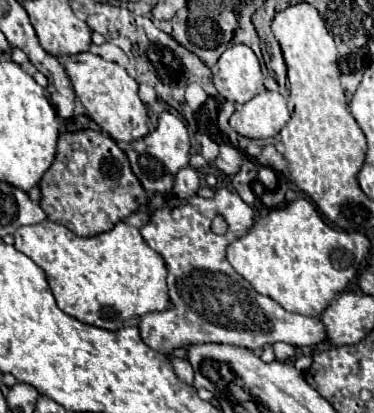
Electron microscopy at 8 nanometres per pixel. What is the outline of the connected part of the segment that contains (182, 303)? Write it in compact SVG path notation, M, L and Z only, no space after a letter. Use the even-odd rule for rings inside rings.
M220 187L214 199L194 195L186 201L172 201L170 197L162 207L152 209L150 203L146 203L140 209L148 215L148 223L140 233L148 247L158 251L168 265L168 293L174 303L172 309L154 311L142 317L138 329L142 341L151 349L173 359L172 351L188 343L224 343L260 353L264 345L276 341L290 345L316 345L324 341L324 325L318 317L286 311L274 299L254 291L254 287L228 263L226 247L254 227L254 209L246 205L240 195ZM222 201L226 201L228 231L216 235L210 225L214 215L224 211Z

